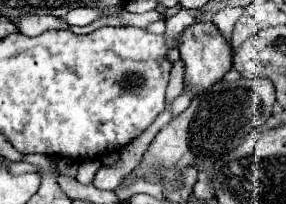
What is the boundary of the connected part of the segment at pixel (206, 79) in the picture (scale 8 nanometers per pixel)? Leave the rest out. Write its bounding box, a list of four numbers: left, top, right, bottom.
[180,22,232,92]

